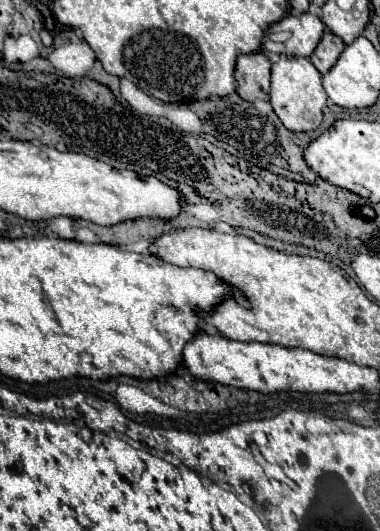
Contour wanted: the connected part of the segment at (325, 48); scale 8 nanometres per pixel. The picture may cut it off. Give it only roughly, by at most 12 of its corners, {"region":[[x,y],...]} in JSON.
{"region":[[325,30],[311,62],[321,74],[345,48],[337,34]]}

